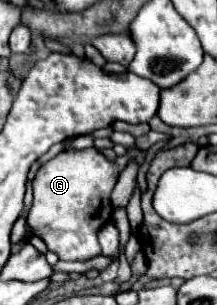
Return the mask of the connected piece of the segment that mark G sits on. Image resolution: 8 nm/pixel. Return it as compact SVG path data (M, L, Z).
M98 149L84 151L62 151L48 163L40 167L34 187L34 201L28 213L28 227L36 237L40 237L48 251L56 253L62 261L84 261L100 255L98 231L112 219L110 193L130 161L140 167L144 163L146 151L128 149L126 155L114 161L106 159Z

